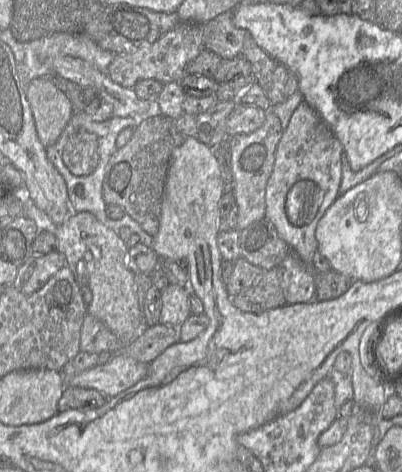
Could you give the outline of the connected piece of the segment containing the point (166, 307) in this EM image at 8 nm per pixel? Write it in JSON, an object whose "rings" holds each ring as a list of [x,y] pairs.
{"rings":[[[188,278],[188,287],[181,287],[174,284],[169,284],[161,292],[161,315],[160,323],[177,326],[179,327],[190,315],[190,289],[189,289],[189,278]]]}

